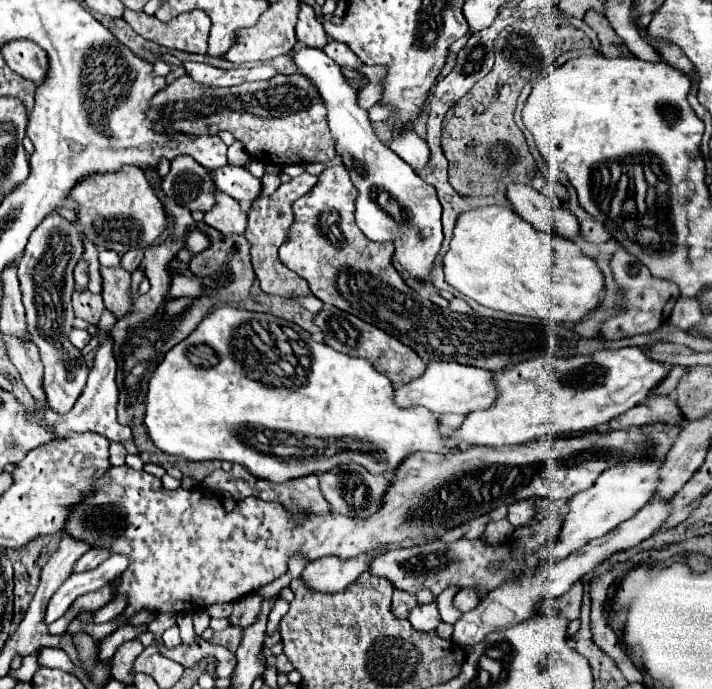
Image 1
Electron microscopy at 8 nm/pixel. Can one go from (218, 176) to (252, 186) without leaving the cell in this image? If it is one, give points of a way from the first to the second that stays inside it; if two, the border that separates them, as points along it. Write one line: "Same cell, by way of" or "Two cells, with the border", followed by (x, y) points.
Same cell, by way of (227, 179), (238, 177)

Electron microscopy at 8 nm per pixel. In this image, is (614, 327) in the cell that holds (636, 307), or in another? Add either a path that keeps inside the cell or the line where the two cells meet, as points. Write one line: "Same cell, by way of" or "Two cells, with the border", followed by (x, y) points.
Same cell, by way of (614, 325)

